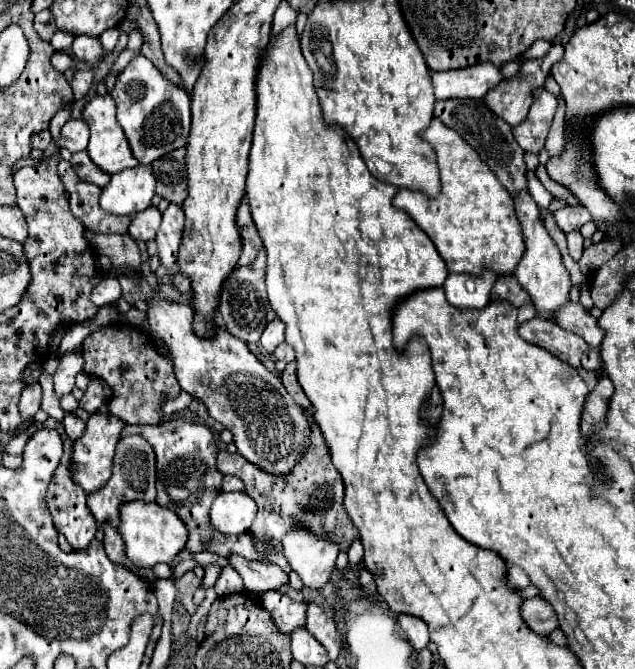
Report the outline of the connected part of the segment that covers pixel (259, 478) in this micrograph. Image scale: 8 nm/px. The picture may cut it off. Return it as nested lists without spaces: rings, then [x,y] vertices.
[[[305,411],[305,417],[309,419],[311,425],[311,445],[305,451],[303,459],[297,461],[295,469],[287,473],[287,477],[267,475],[263,473],[263,469],[245,461],[239,453],[229,453],[227,449],[217,451],[217,469],[237,475],[245,483],[245,493],[251,499],[255,499],[259,511],[249,533],[255,533],[255,537],[259,537],[261,541],[267,543],[283,541],[283,533],[287,533],[291,525],[299,525],[299,521],[303,521],[303,525],[307,525],[307,529],[315,529],[315,533],[331,533],[331,541],[339,545],[339,551],[349,551],[351,543],[359,537],[355,527],[351,525],[351,519],[343,509],[345,487],[341,475],[337,473],[337,469],[329,459],[329,445],[323,439],[319,427],[313,423],[309,411]]]

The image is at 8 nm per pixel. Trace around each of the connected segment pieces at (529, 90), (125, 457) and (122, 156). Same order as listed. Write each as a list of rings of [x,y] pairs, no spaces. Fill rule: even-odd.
[[[555,43],[549,53],[541,59],[523,61],[519,73],[507,81],[501,81],[495,89],[491,89],[483,101],[485,105],[511,127],[519,125],[533,103],[533,91],[545,85],[547,73],[551,65],[563,57],[563,45]]]
[[[139,435],[123,437],[117,443],[111,479],[99,491],[87,495],[87,507],[93,513],[99,529],[105,521],[113,527],[119,525],[119,505],[127,501],[155,501],[155,453],[153,447]]]
[[[109,93],[105,95],[93,95],[85,107],[83,107],[83,113],[81,113],[83,121],[89,125],[91,129],[91,139],[89,139],[89,147],[87,147],[87,153],[91,157],[91,161],[103,169],[105,173],[119,173],[127,167],[135,167],[135,157],[127,145],[127,139],[125,139],[125,133],[121,129],[121,125],[117,123],[115,119],[115,101]]]

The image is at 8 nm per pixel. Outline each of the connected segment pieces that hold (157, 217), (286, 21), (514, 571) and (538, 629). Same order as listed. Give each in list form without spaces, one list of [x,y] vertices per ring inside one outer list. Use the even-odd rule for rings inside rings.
[[[149,207],[147,211],[139,211],[131,225],[129,225],[129,235],[135,239],[135,241],[149,241],[149,239],[155,239],[157,231],[159,231],[159,225],[161,225],[161,213],[157,207]]]
[[[281,1],[281,5],[275,11],[275,21],[273,21],[273,37],[279,37],[279,33],[287,27],[293,27],[297,19],[297,11],[293,11],[287,1]]]
[[[507,567],[507,571],[505,571],[505,579],[507,579],[507,585],[509,585],[509,587],[515,587],[515,589],[519,589],[519,587],[527,587],[527,585],[529,585],[527,575],[525,575],[519,567]]]
[[[533,597],[533,599],[523,601],[521,603],[521,617],[527,623],[527,627],[541,637],[551,635],[559,625],[555,611],[541,597]]]

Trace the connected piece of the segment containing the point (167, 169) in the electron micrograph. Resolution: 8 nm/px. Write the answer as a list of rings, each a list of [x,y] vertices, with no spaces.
[[[185,149],[171,151],[167,153],[167,157],[161,157],[151,165],[157,177],[157,195],[175,205],[183,205],[183,201],[187,199],[185,153]]]

